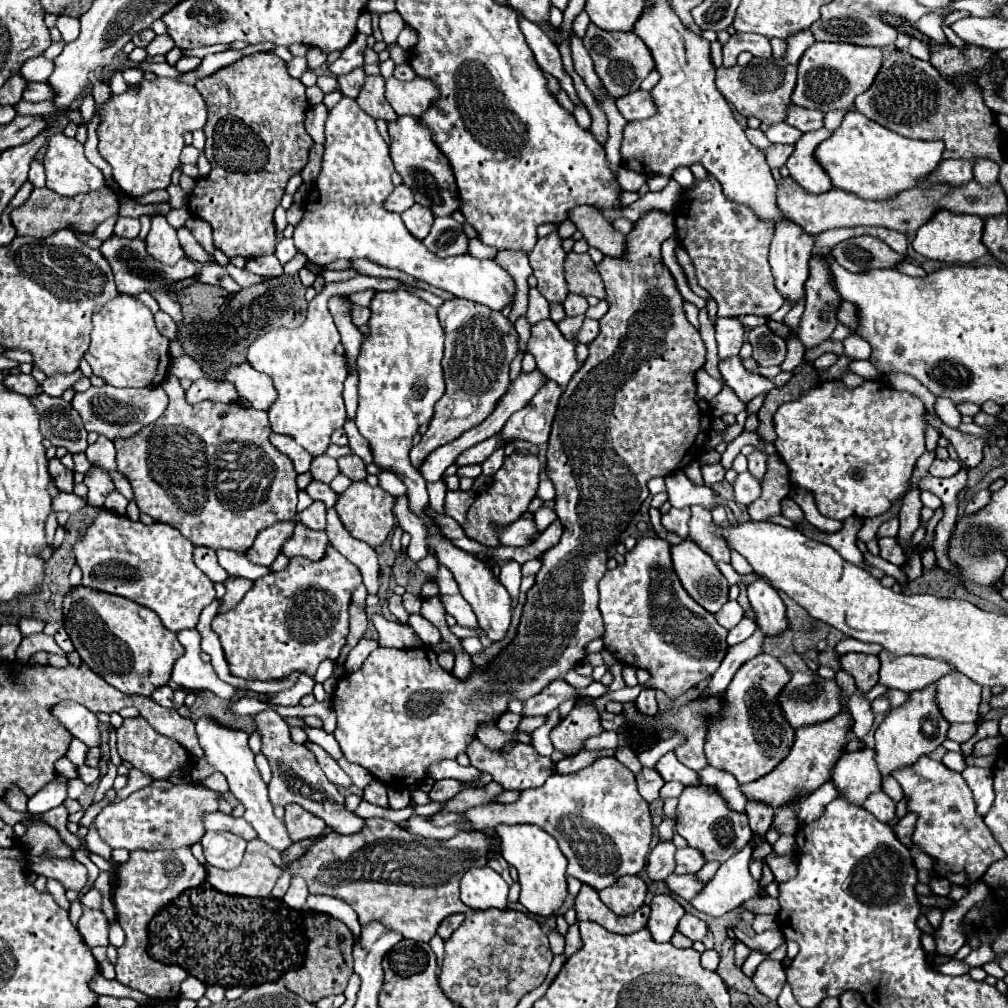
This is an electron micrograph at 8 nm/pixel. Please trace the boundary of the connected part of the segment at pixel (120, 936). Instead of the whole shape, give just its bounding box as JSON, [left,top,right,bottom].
[108,921,124,949]

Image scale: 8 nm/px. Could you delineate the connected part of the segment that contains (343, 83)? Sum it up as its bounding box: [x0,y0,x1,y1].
[338,67,366,99]

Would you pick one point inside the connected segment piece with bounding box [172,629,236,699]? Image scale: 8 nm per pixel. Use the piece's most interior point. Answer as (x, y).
(190, 672)

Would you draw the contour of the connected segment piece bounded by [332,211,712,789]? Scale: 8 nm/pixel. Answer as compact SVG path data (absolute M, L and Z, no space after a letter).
M650 211L636 223L634 231L628 233L626 243L630 243L630 253L626 253L626 259L604 257L604 261L598 263L610 309L600 319L600 335L588 345L588 359L560 397L546 451L546 475L556 487L554 511L564 525L564 535L558 545L540 557L542 569L536 575L534 587L528 591L514 643L488 671L478 669L478 673L470 675L466 681L458 681L452 673L444 671L428 645L414 649L380 647L370 653L358 671L338 681L332 699L332 707L338 715L334 737L348 761L368 769L370 775L386 787L408 789L420 783L428 765L442 759L456 759L458 753L464 753L466 743L476 737L478 725L484 721L498 721L512 697L520 701L534 697L584 659L586 643L602 637L598 581L606 571L608 549L620 541L620 535L650 495L646 483L654 477L666 477L684 469L702 455L706 435L712 427L712 409L708 401L698 397L694 377L706 363L706 347L698 329L688 323L682 309L682 295L660 257L660 245L670 235L674 235L674 217L664 211Z

